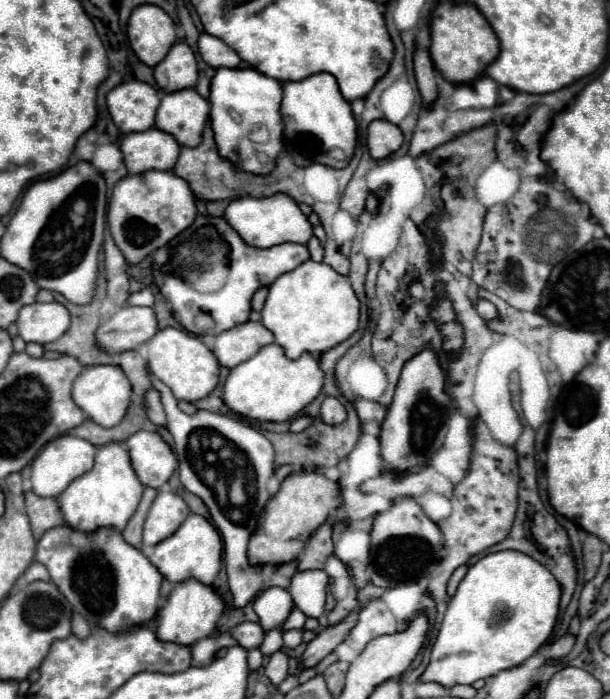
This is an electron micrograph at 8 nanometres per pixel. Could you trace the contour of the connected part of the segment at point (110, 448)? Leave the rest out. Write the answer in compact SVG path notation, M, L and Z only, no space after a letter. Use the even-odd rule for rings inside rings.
M114 441L114 443L98 447L94 467L88 473L74 479L68 485L68 489L58 497L58 501L60 501L60 509L64 513L66 523L72 525L74 529L94 531L98 527L112 525L122 531L128 519L132 517L132 513L136 511L142 491L144 491L144 485L138 481L130 465L126 445Z

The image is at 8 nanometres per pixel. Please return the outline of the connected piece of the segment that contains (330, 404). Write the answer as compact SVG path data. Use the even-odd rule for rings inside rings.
M326 397L320 407L320 419L326 425L340 425L346 421L346 409L336 397Z

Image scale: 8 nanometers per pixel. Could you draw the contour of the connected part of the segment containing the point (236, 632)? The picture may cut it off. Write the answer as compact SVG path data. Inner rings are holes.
M240 623L238 627L232 629L232 637L244 647L244 649L256 649L262 645L264 639L264 629L260 623Z

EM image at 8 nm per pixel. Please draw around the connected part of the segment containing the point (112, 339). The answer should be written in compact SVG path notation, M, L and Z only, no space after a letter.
M120 307L108 321L104 321L96 339L98 345L108 353L120 353L126 349L138 349L158 331L156 311L152 307Z

